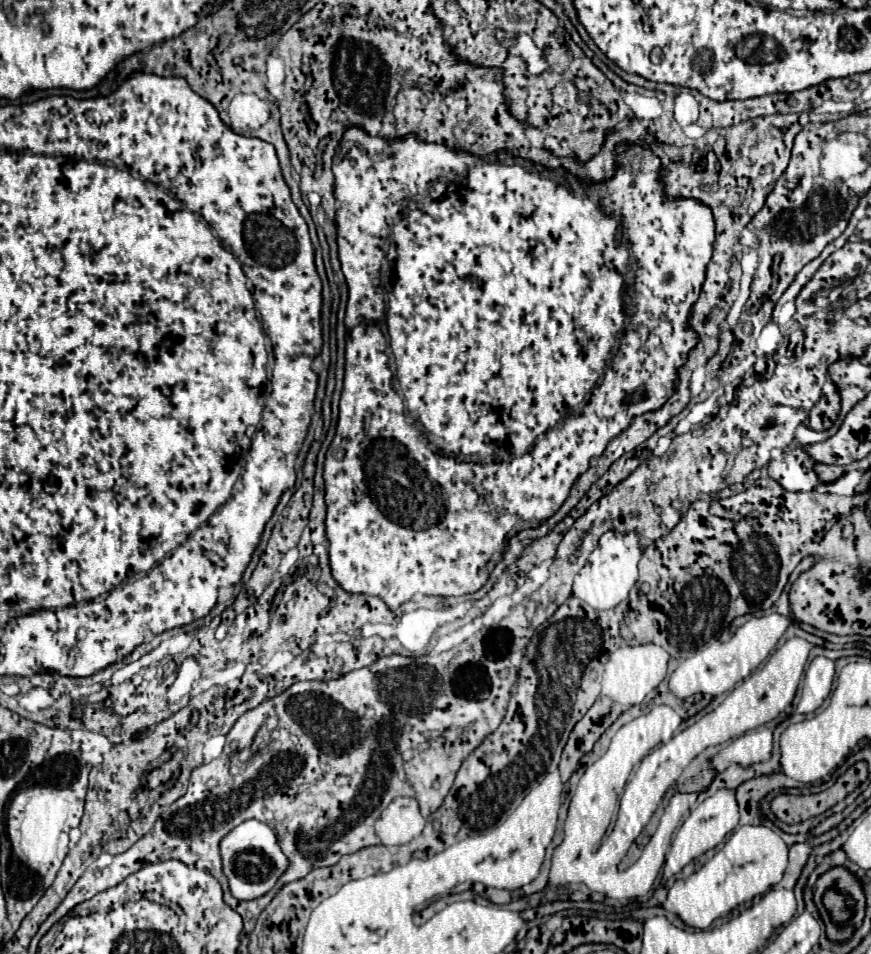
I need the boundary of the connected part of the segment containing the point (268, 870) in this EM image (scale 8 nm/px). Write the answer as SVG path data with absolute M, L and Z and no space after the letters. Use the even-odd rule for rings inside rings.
M244 820L234 830L230 830L220 842L220 856L230 892L238 900L254 900L258 896L264 896L288 866L288 860L278 846L276 834L272 832L272 828L268 828L268 824L260 820Z

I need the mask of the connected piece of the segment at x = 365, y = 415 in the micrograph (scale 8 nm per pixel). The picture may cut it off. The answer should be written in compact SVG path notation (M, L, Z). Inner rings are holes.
M348 128L344 132L336 148L332 170L336 176L334 194L338 200L338 252L350 292L344 318L350 332L346 340L340 426L326 452L324 464L328 506L326 536L330 542L328 552L332 576L346 592L380 596L392 610L414 594L462 596L476 592L504 554L508 538L520 528L536 526L550 518L566 500L576 476L588 468L592 458L598 458L604 452L608 440L628 428L632 416L656 410L668 400L668 396L672 396L676 368L684 364L688 352L696 346L696 332L688 332L688 308L692 308L700 296L704 268L712 258L712 212L698 200L668 200L660 184L660 160L656 160L652 152L640 152L640 148L618 148L616 176L606 184L606 188L592 194L586 192L580 180L568 176L564 170L552 172L554 180L550 180L542 178L538 172L526 172L520 164L506 166L490 158L452 152L438 144L420 144L416 136L406 136L396 142L380 136L370 138L360 128ZM630 254L636 256L638 268L632 282L624 284ZM628 286L632 286L632 294L626 294ZM384 316L388 336L380 326ZM388 344L396 356L396 376L402 396L396 392L390 376L388 352L384 352ZM400 414L404 416L404 424L398 424Z

